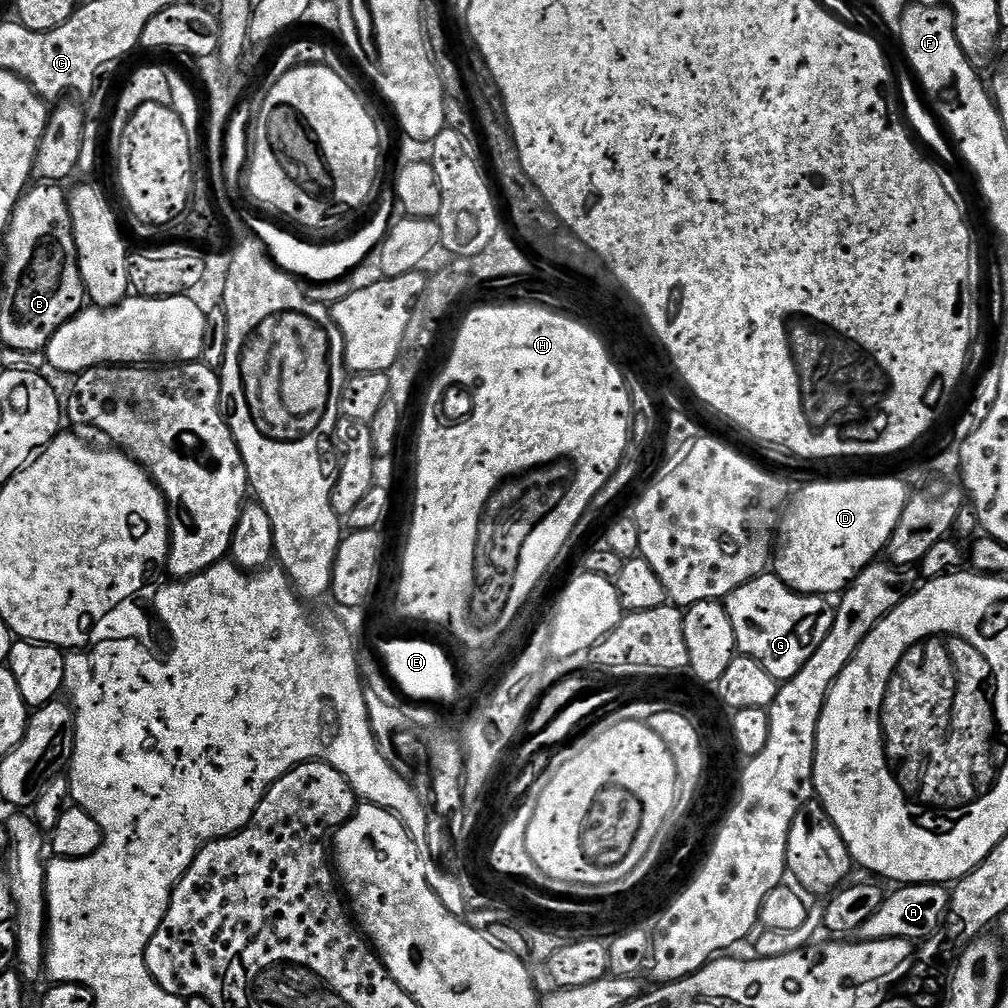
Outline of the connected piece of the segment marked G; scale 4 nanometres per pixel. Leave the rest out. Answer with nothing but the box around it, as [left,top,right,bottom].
[722,574,836,682]

